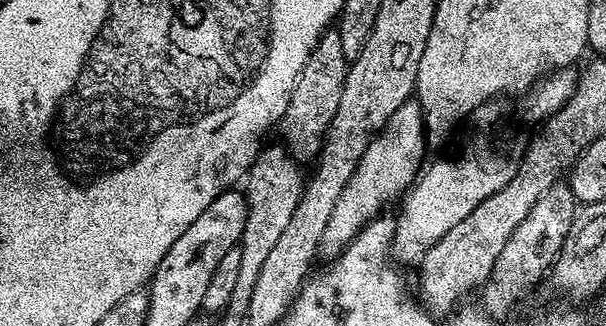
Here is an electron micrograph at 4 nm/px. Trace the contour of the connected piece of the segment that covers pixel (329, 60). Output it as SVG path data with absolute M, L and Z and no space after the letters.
M335 30L323 32L306 66L302 66L294 82L290 102L284 111L284 119L278 125L278 131L284 135L283 143L293 157L305 156L309 162L317 159L324 133L328 131L338 110L338 98L342 98L344 77L348 75L349 67L349 61L345 60L342 54L342 38L338 38Z

